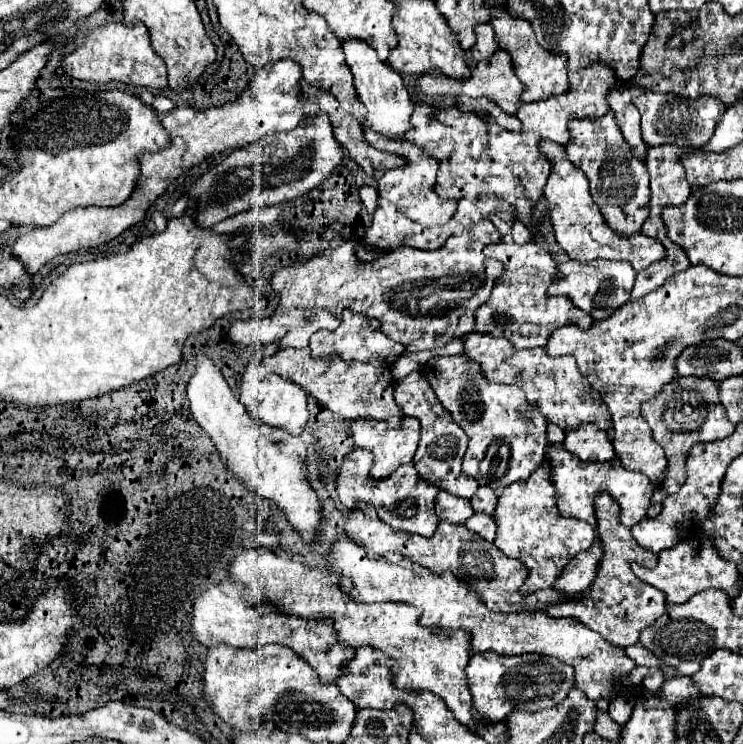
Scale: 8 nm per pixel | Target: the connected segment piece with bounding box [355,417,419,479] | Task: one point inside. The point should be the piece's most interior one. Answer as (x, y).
(393, 446)

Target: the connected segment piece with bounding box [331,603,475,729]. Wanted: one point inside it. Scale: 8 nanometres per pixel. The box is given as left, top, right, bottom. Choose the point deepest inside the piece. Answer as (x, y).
(420, 660)

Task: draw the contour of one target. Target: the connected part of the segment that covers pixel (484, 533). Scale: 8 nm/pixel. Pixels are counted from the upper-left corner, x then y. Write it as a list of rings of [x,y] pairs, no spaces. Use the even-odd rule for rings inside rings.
[[[473,515],[469,517],[465,523],[463,523],[469,531],[477,533],[479,537],[487,539],[487,541],[493,541],[495,539],[495,521],[491,519],[491,515]]]

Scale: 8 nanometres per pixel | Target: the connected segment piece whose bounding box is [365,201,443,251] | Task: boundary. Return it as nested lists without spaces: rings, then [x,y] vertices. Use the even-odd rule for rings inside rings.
[[[381,201],[375,209],[365,239],[373,243],[379,251],[399,245],[409,245],[415,249],[439,249],[443,245],[441,235],[437,237],[437,229],[421,227],[419,223],[411,221],[401,211],[391,207],[387,201]]]

